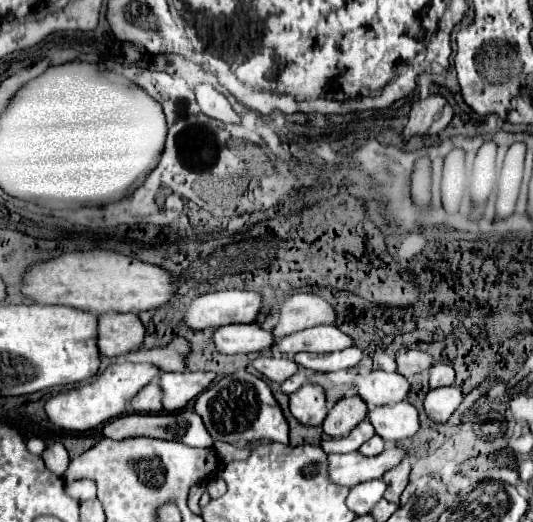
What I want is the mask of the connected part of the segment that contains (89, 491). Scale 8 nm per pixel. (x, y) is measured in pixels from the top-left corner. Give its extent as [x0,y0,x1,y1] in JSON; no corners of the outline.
[66,481,96,501]

